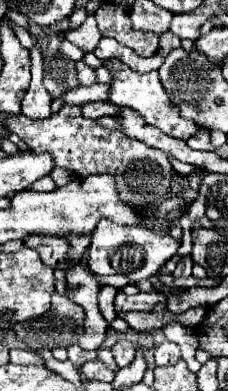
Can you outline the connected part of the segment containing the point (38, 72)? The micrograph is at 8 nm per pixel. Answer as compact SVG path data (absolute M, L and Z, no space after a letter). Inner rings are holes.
M38 44L30 50L30 56L32 56L32 84L22 100L22 114L34 120L40 120L52 114L53 99L42 84L42 54Z

